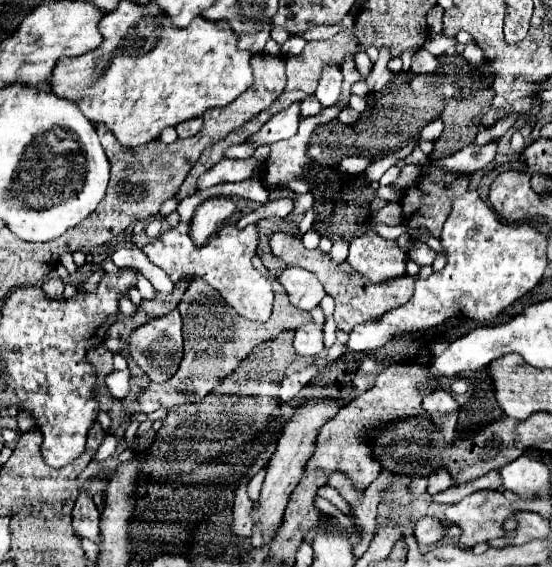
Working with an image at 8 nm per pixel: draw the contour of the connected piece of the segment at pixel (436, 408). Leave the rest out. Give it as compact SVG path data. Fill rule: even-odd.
M439 388L439 390L435 390L435 394L427 394L427 398L423 400L423 408L431 414L447 416L447 414L459 410L459 402L447 390Z

